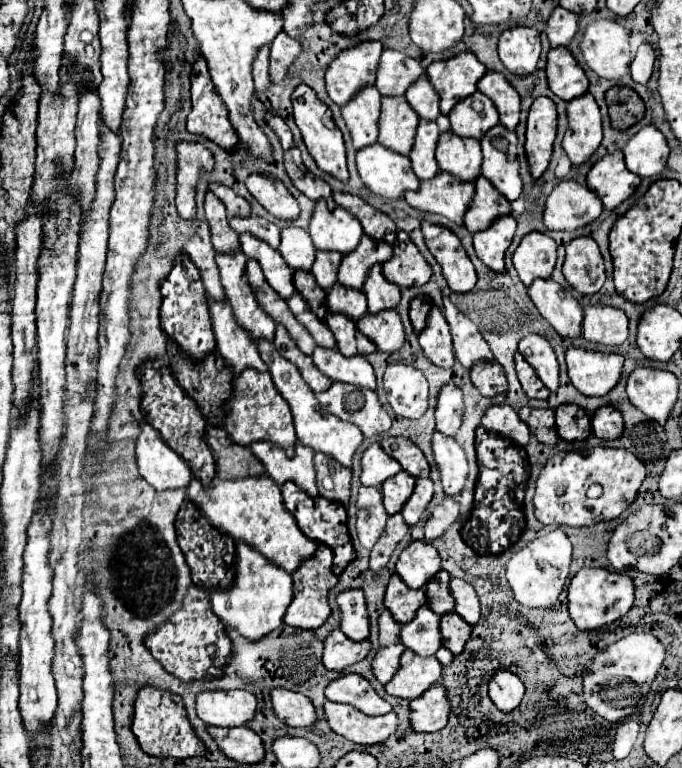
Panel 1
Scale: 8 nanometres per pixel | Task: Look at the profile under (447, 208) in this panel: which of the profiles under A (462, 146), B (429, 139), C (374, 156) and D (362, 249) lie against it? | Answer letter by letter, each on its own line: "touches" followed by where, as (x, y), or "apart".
A: touches (455, 177)
B: touches (431, 178)
C: touches (411, 191)
D: apart

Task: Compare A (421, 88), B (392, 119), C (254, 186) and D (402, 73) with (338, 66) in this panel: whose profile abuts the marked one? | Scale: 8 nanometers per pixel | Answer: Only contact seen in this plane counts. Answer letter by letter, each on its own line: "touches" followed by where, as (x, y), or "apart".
A: apart
B: apart
C: apart
D: touches (377, 67)

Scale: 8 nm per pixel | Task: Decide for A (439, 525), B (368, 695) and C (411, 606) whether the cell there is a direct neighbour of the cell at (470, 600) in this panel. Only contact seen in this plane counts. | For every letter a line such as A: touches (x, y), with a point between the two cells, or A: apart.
A: apart
B: apart
C: apart

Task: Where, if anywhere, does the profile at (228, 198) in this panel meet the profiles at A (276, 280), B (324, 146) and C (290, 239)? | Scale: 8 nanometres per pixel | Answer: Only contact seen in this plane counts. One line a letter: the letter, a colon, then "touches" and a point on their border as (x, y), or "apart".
A: apart
B: apart
C: apart

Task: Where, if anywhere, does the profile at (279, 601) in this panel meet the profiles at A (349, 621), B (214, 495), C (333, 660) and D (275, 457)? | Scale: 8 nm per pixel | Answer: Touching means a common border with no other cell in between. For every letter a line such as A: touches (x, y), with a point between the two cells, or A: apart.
A: apart
B: touches (264, 556)
C: apart
D: apart

